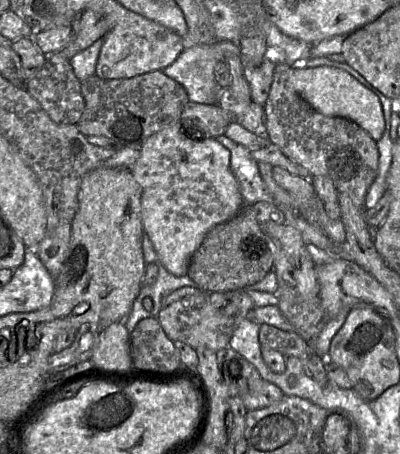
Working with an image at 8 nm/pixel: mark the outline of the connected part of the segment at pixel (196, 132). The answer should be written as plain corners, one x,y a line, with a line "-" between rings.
188,101
182,111
180,125
190,138
203,140
223,136
231,121
230,114
219,105

